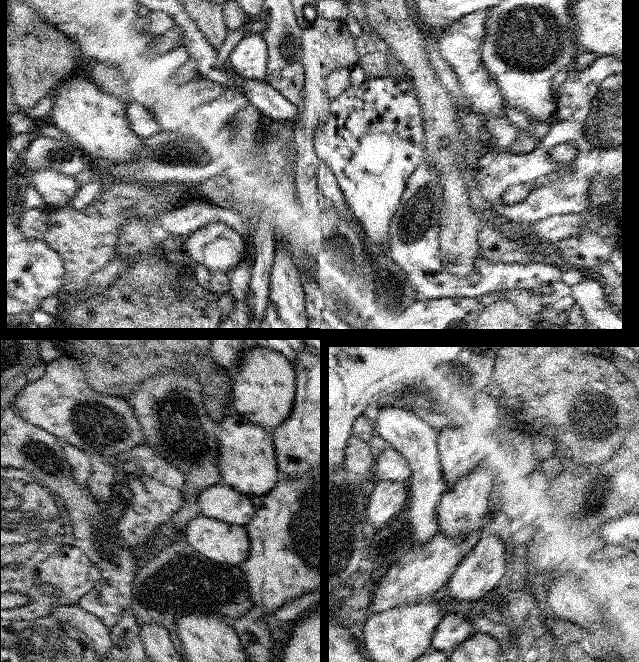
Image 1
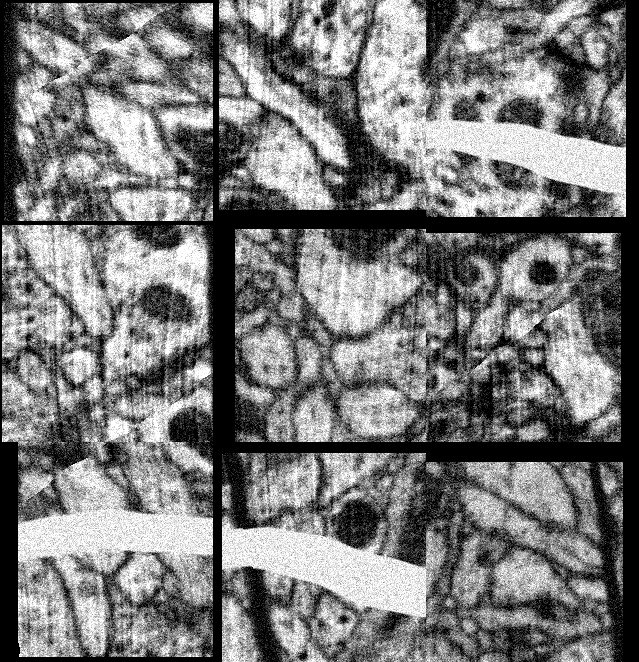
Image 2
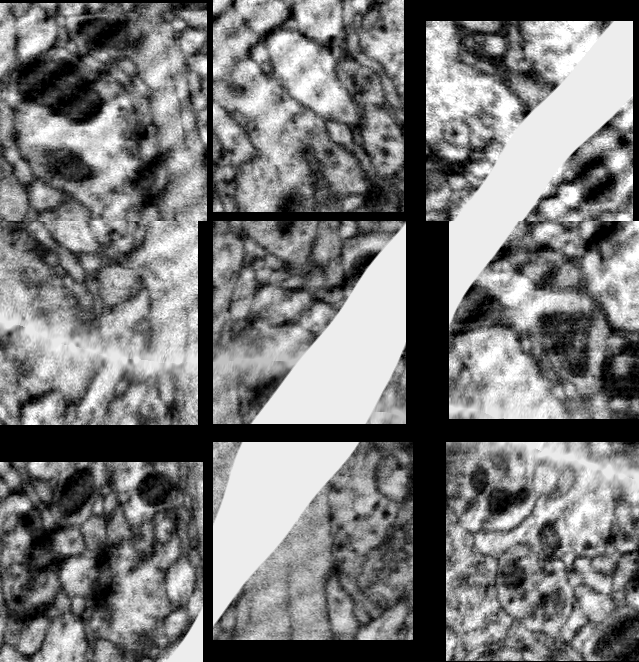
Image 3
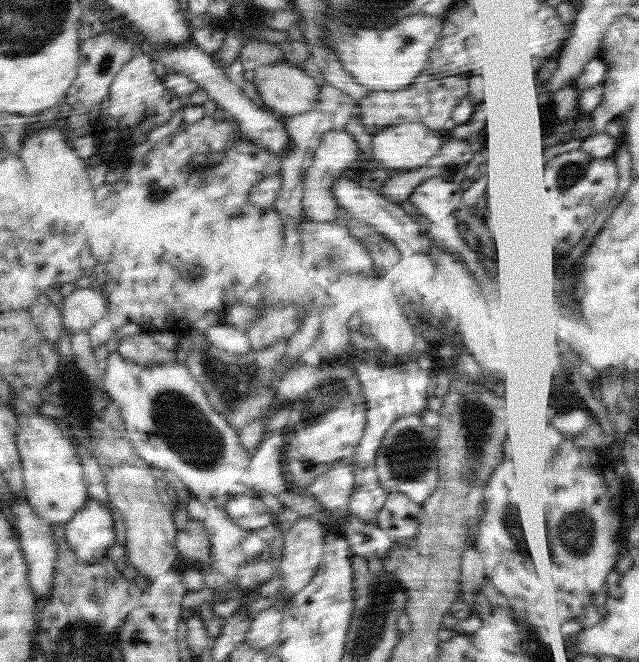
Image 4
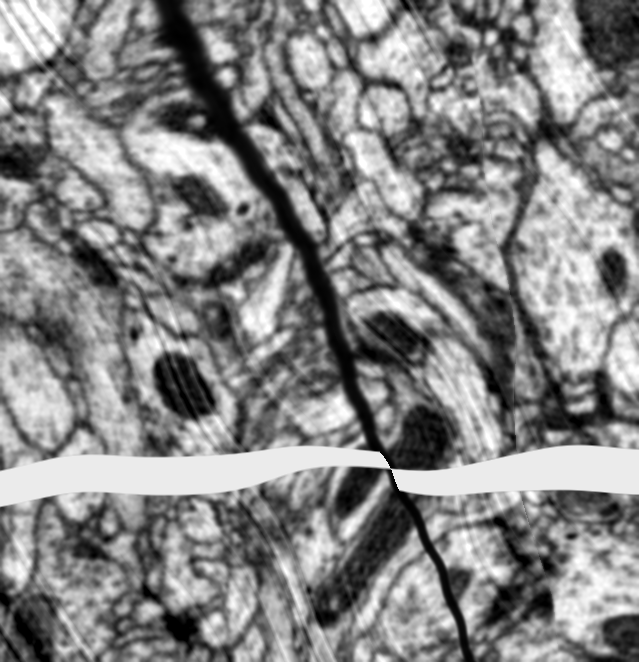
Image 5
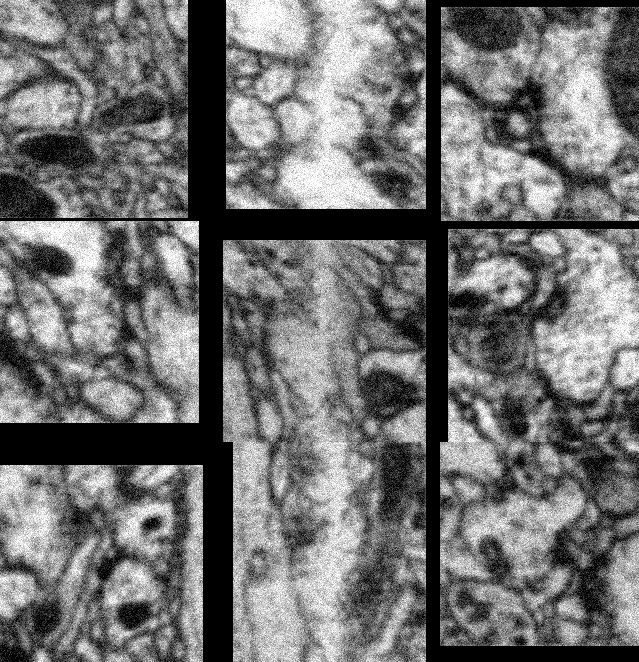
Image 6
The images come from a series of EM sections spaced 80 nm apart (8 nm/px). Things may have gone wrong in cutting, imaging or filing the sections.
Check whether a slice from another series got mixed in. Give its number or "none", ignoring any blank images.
1

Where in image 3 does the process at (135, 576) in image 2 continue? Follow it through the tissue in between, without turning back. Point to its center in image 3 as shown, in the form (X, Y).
(42, 418)

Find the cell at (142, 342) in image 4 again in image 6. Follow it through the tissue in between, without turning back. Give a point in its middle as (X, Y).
(114, 399)

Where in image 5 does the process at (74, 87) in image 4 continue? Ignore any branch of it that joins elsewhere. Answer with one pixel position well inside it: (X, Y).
(107, 30)

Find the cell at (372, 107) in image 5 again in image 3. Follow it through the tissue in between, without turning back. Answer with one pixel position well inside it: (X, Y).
(318, 12)

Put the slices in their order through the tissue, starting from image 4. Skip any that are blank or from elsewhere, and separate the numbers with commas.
4, 2, 5, 6, 3

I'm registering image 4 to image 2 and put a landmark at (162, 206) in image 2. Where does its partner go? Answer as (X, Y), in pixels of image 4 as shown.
(405, 374)

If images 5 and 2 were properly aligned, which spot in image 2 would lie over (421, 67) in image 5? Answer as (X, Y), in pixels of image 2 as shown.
(414, 352)

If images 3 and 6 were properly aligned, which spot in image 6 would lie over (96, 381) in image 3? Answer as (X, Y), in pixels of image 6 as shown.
(74, 548)

